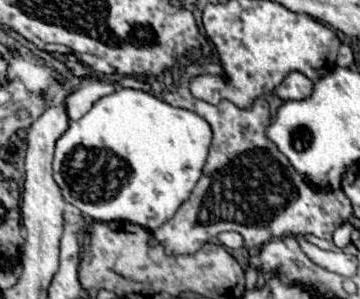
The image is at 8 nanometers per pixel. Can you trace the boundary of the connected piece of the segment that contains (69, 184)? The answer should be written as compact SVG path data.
M117 89L99 99L87 115L69 125L65 135L57 141L53 171L65 201L93 221L131 221L147 231L155 231L163 221L169 221L191 195L207 161L209 145L211 127L197 113L171 107L145 91Z

